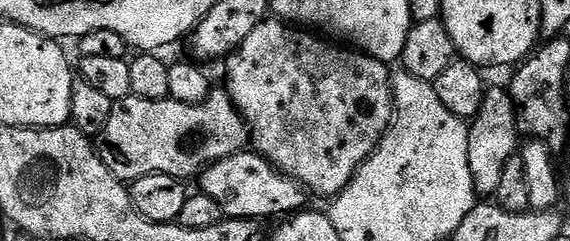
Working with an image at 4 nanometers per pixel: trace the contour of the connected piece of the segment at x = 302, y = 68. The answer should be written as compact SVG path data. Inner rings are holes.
M266 20L263 24L259 24L259 28L254 28L251 36L247 36L247 40L243 40L243 44L229 55L224 66L224 89L229 99L235 104L237 111L240 112L245 125L249 127L252 149L261 154L276 170L286 174L288 178L294 178L300 186L305 187L310 195L318 194L319 197L325 198L324 200L336 198L343 192L343 188L347 188L355 172L373 155L393 119L393 80L390 67L386 63L375 60L370 54L362 54L356 48L346 48L344 45L322 40L316 33L308 29L298 28L280 20Z

